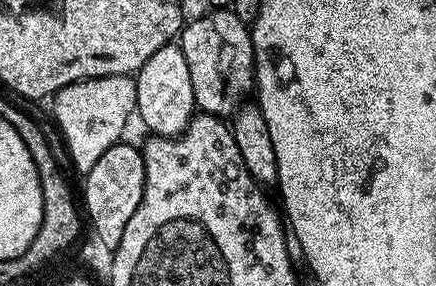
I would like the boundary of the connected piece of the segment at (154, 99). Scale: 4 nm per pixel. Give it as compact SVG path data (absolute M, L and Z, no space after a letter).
M169 44L158 48L158 52L154 52L154 56L150 56L150 60L146 60L146 64L142 64L142 68L137 70L135 75L137 84L137 104L135 113L144 121L144 126L156 136L165 138L175 138L176 135L188 126L189 120L197 113L196 101L194 100L194 88L190 84L190 68L186 68L186 56L182 56L179 45Z

